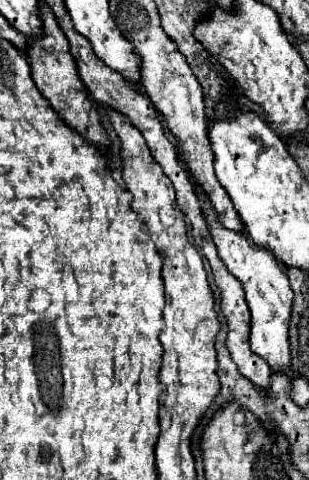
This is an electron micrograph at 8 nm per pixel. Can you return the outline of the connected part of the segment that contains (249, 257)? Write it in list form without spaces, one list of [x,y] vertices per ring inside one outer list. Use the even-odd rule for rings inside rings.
[[[192,174],[188,176],[196,188],[196,194],[202,202],[202,212],[204,218],[208,222],[210,234],[214,238],[214,244],[218,248],[218,256],[222,258],[222,262],[226,264],[226,268],[242,282],[244,292],[246,292],[246,302],[252,314],[252,330],[250,330],[250,348],[252,352],[256,352],[258,356],[266,358],[270,364],[270,370],[290,370],[290,344],[288,344],[288,322],[290,322],[290,312],[292,312],[292,288],[290,288],[290,280],[284,274],[284,268],[280,266],[280,262],[276,260],[276,256],[272,254],[270,248],[258,246],[250,240],[250,236],[246,232],[234,232],[222,226],[218,212],[214,210],[212,202],[208,202],[208,194],[196,184],[196,180],[192,178]]]

